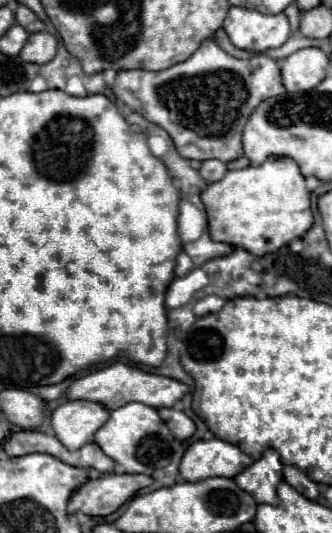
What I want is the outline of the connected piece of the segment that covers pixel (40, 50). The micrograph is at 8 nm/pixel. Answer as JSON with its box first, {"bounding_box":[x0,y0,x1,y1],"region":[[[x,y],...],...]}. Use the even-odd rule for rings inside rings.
{"bounding_box":[19,32,57,64],"region":[[[35,32],[29,34],[29,40],[23,46],[19,58],[23,58],[25,62],[47,64],[49,60],[53,60],[55,52],[57,52],[57,38],[49,32]]]}

